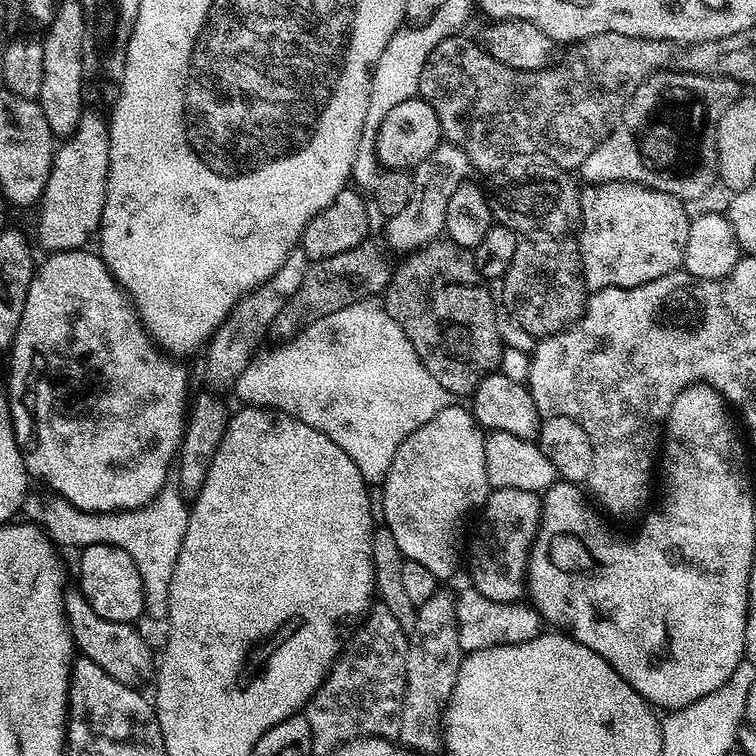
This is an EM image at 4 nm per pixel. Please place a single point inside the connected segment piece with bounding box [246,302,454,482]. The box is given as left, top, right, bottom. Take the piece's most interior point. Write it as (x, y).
(355, 375)

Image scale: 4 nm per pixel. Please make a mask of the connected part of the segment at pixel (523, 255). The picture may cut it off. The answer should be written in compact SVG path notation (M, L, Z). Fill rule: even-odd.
M540 238L517 239L514 262L502 278L507 311L532 336L554 336L575 325L586 311L590 289L575 251L567 252L556 244L543 244Z

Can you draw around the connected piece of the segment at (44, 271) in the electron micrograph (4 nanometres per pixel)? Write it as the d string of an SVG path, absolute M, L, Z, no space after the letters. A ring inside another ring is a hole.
M59 250L53 251L52 256L48 261L41 263L36 269L36 277L30 282L30 294L26 294L26 310L22 310L22 322L18 326L16 331L16 337L12 339L10 345L10 351L12 351L12 373L8 376L8 385L6 385L7 391L10 393L11 399L24 400L24 408L17 407L14 412L15 419L18 421L16 424L16 439L20 441L20 451L24 453L24 465L28 467L29 473L33 477L36 476L40 480L45 480L49 484L51 491L57 496L63 496L65 500L76 507L80 508L84 512L105 512L111 510L122 510L129 507L140 507L148 501L153 500L157 493L160 492L160 487L163 486L165 480L169 479L170 469L174 464L174 457L177 455L180 447L180 440L184 436L184 425L186 423L186 401L188 396L188 380L184 377L183 372L176 364L170 364L164 362L153 350L153 343L150 341L148 334L144 331L144 327L138 321L138 317L125 293L122 291L119 284L113 278L111 272L109 272L107 266L99 255L95 251L88 252L89 250L77 250L74 252L62 252Z

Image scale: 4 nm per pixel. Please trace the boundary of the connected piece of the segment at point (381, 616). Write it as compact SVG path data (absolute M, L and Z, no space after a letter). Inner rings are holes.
M379 602L371 605L366 619L359 627L351 633L351 636L353 634L352 641L350 641L350 636L347 643L343 645L340 655L336 657L335 664L324 677L320 689L303 709L302 714L310 722L313 753L328 754L344 741L362 735L392 738L400 731L400 712L404 708L404 691L408 688L406 658L408 657L409 633L405 632L402 626L398 626L398 618L394 618L394 614L390 614L390 610L386 610L386 606Z

